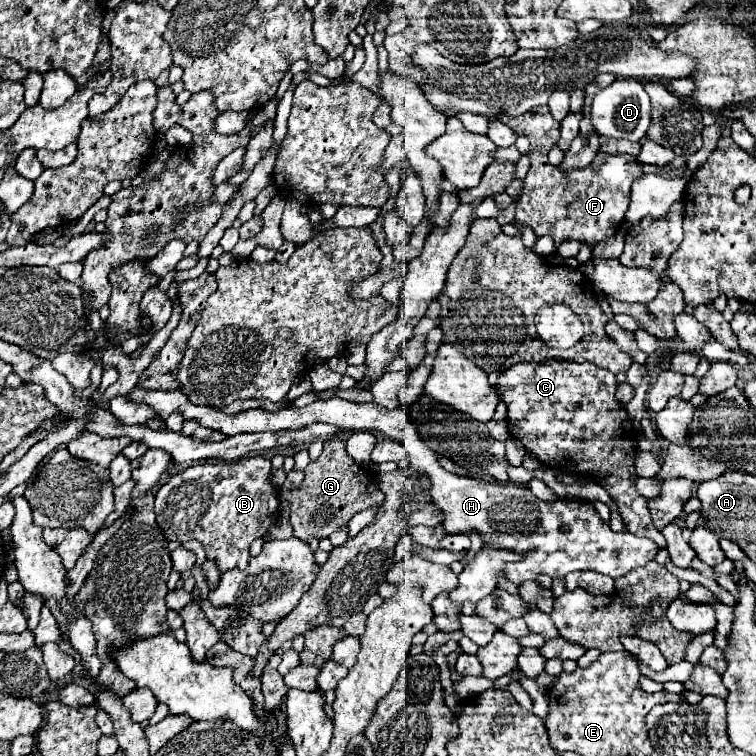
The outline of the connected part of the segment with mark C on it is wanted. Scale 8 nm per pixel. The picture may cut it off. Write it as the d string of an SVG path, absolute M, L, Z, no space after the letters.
M548 359L542 363L516 363L508 367L498 377L498 393L508 405L508 425L510 435L520 439L526 447L526 451L534 453L546 467L552 469L564 469L574 475L602 475L602 487L610 491L608 495L616 501L620 515L626 523L626 529L638 537L648 537L658 547L666 547L666 539L660 531L656 531L646 497L638 495L632 487L634 479L638 477L634 473L634 459L636 459L636 433L634 427L626 415L626 409L618 405L614 393L616 393L616 377L610 371L602 371L594 363L574 363L574 361L562 361L562 359Z

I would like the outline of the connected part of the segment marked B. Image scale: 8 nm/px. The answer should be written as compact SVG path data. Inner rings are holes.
M244 457L236 463L194 463L174 473L156 493L156 523L168 541L200 541L220 573L246 569L250 543L278 519L280 497L270 483L270 461Z

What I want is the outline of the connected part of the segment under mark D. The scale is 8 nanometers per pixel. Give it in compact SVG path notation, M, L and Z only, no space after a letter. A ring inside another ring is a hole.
M616 79L612 85L600 89L592 101L592 125L598 135L640 141L650 125L650 97L636 79Z

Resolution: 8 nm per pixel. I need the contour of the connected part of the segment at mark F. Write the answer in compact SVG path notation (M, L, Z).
M540 105L520 117L498 117L516 135L526 135L530 139L530 171L524 177L524 193L518 199L516 221L530 225L536 235L550 235L554 245L566 239L586 241L594 245L616 235L630 203L630 185L634 179L642 177L644 163L630 159L622 153L610 155L610 163L590 163L584 169L570 171L570 175L560 175L554 165L548 163L548 153L557 144L560 136L560 123L548 111L548 105Z

